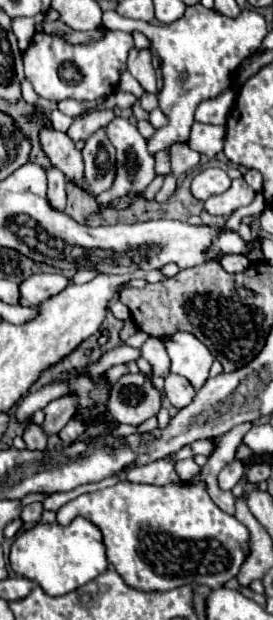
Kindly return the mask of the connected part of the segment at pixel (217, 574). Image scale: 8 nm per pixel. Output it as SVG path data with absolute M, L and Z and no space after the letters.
M120 480L110 488L96 490L92 494L82 494L56 512L56 522L66 526L76 516L90 520L100 532L106 546L106 556L118 574L132 588L142 590L172 590L184 584L204 584L210 588L224 586L240 570L242 560L248 552L248 532L234 516L224 514L208 496L202 484L168 484L150 486Z

